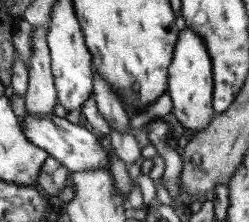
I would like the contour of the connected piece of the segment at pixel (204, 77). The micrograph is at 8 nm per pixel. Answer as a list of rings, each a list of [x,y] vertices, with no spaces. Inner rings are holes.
[[[190,28],[179,31],[174,56],[168,68],[168,92],[172,100],[170,117],[178,120],[192,134],[204,131],[216,115],[212,107],[214,93],[212,60],[204,40]]]

